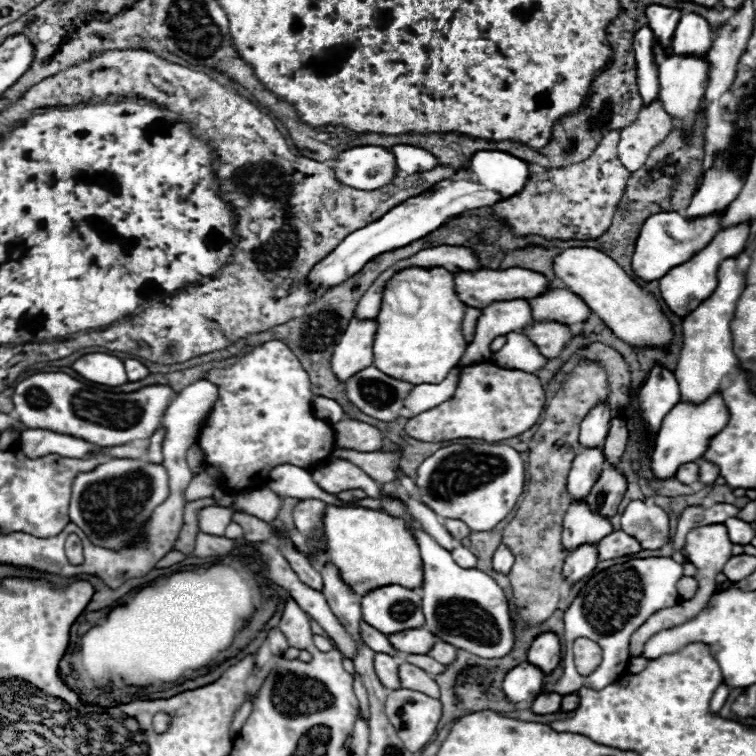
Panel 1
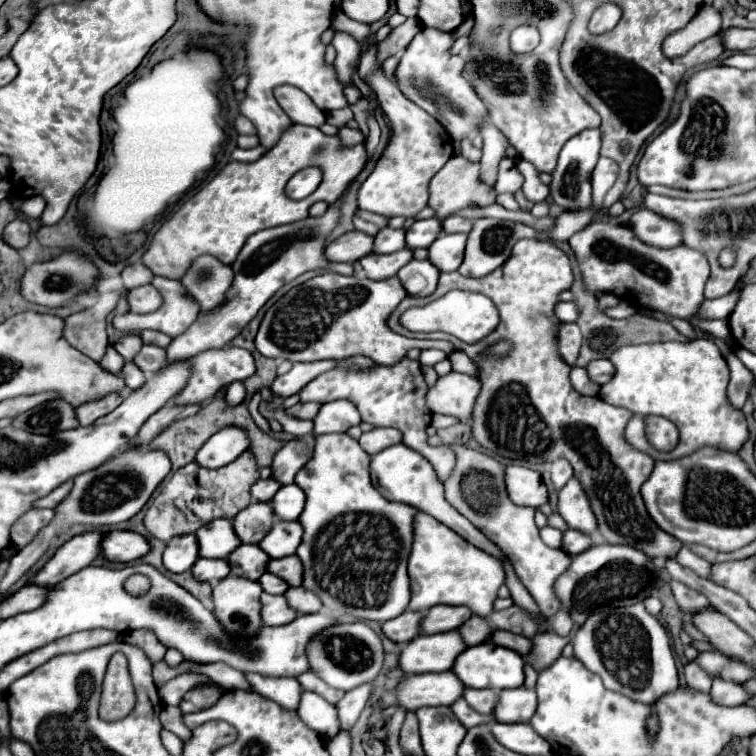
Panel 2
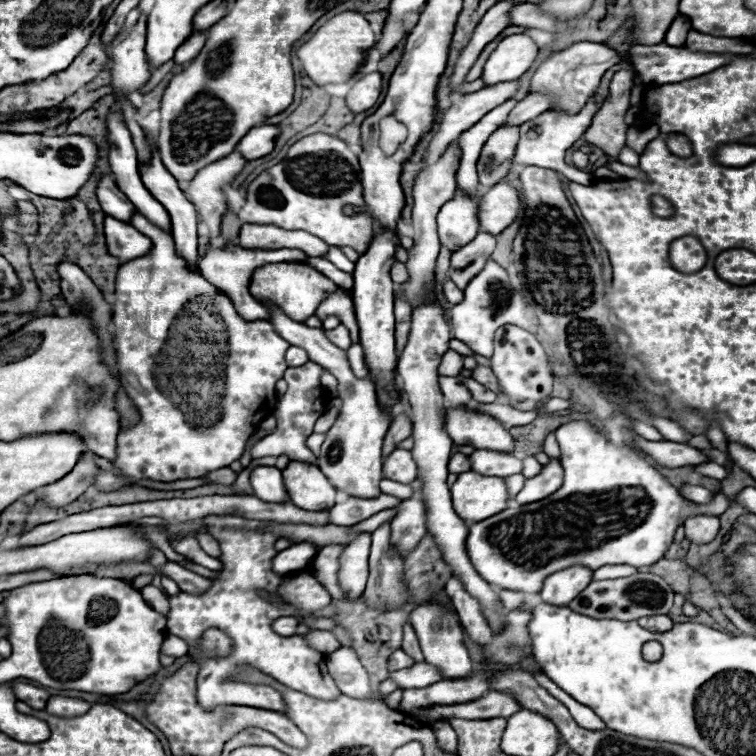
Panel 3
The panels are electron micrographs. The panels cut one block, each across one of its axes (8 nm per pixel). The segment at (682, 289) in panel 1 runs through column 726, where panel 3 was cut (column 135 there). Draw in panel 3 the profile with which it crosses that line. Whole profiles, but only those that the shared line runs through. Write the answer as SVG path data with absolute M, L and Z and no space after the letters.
M112 216L104 218L104 234L110 254L122 262L146 256L152 248L150 238L142 236L130 222L122 222Z

